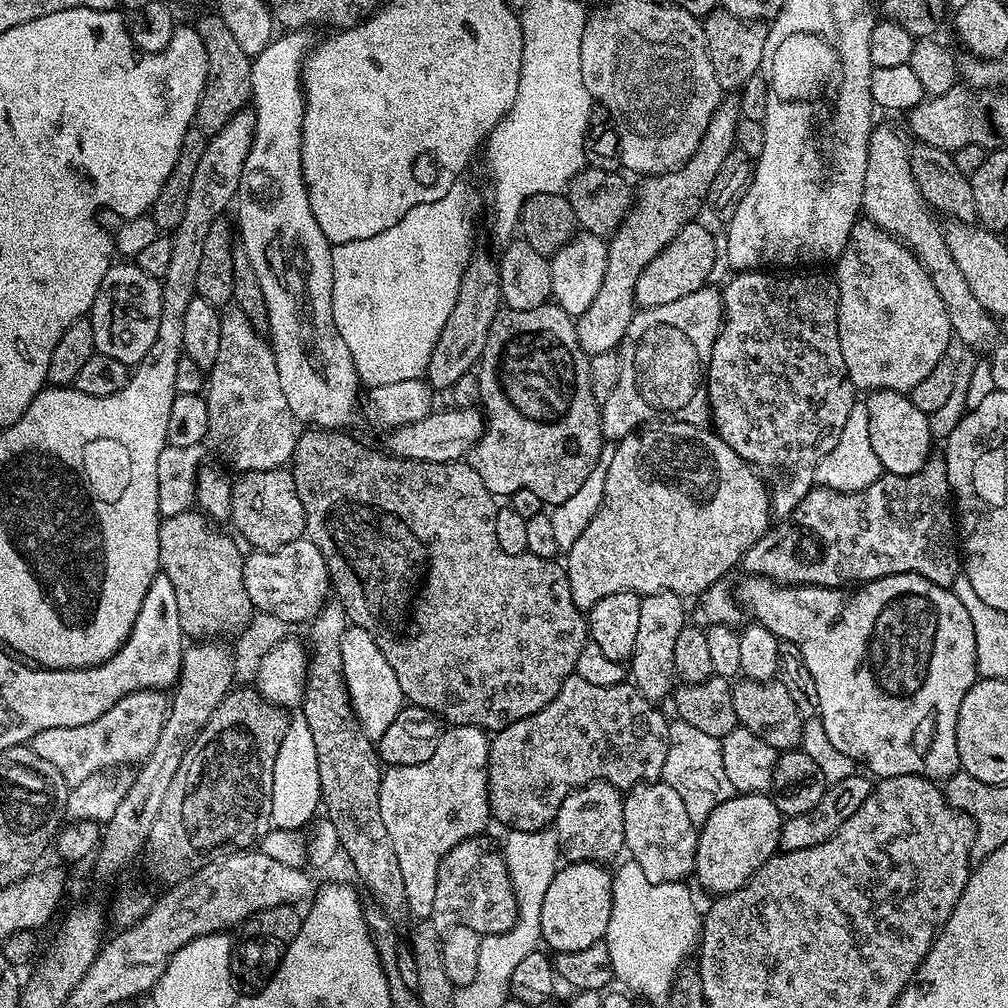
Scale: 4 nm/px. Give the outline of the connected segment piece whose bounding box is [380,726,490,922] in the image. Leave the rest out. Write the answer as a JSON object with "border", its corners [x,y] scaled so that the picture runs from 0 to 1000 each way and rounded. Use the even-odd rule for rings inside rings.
{"border":[[[445,721],[439,727],[435,736],[435,744],[423,752],[423,756],[415,756],[415,760],[388,760],[377,772],[377,807],[379,815],[383,815],[383,827],[387,827],[387,835],[391,839],[391,847],[395,850],[395,860],[399,862],[399,876],[403,879],[403,895],[405,904],[417,915],[424,914],[431,903],[431,883],[435,880],[435,859],[450,839],[454,839],[459,833],[466,833],[477,828],[476,825],[483,817],[486,817],[486,803],[484,801],[484,739],[485,731],[478,722],[453,722]]]}

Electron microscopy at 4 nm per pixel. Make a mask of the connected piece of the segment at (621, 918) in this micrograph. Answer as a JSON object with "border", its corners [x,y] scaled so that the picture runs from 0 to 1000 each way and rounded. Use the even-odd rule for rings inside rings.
{"border":[[[626,851],[620,852],[615,862],[607,865],[607,902],[605,903],[605,919],[601,936],[605,942],[607,966],[612,973],[616,972],[618,979],[624,985],[636,984],[647,992],[662,993],[667,985],[667,976],[675,961],[680,959],[683,947],[688,947],[692,937],[692,930],[696,920],[696,909],[690,906],[690,897],[683,885],[675,883],[660,883],[649,878],[641,867],[637,867],[637,859],[633,859]]]}

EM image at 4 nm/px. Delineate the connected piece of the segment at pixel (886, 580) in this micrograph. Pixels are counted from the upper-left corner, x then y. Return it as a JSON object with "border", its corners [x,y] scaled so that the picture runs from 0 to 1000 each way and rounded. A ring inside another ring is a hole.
{"border":[[[896,567],[886,571],[876,571],[870,575],[860,576],[850,582],[846,591],[840,591],[837,583],[813,583],[810,579],[787,579],[772,581],[770,576],[758,571],[742,569],[734,580],[729,580],[728,590],[731,599],[739,608],[747,607],[749,618],[760,621],[773,631],[775,635],[786,635],[796,645],[796,653],[800,653],[800,662],[804,664],[804,673],[808,673],[808,682],[812,684],[812,709],[816,720],[816,730],[836,749],[841,749],[850,759],[858,758],[866,771],[878,770],[919,770],[922,772],[939,772],[952,762],[950,752],[950,736],[948,735],[948,713],[950,700],[954,700],[954,692],[958,692],[958,685],[968,678],[968,646],[966,645],[966,621],[962,618],[962,609],[958,609],[958,601],[950,597],[948,588],[943,583],[936,583],[906,567]]]}

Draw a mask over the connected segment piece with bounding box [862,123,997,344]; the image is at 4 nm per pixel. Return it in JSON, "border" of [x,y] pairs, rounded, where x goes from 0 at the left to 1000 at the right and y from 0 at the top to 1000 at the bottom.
{"border":[[[870,122],[866,126],[859,157],[856,213],[867,219],[875,228],[879,228],[884,234],[893,238],[909,253],[911,260],[921,270],[923,280],[927,280],[927,288],[931,288],[931,296],[935,296],[935,301],[938,304],[938,312],[942,312],[945,334],[949,338],[953,337],[956,341],[976,341],[987,331],[989,318],[974,304],[974,300],[970,300],[970,296],[966,296],[966,292],[962,292],[962,280],[958,280],[954,268],[950,268],[950,262],[946,260],[946,252],[942,252],[942,244],[938,244],[938,227],[935,222],[933,226],[932,220],[928,218],[930,215],[927,213],[926,207],[922,206],[907,181],[907,173],[903,169],[903,161],[901,160],[903,143],[902,140],[897,140],[898,132],[894,131],[889,127],[884,127],[881,123]]]}

